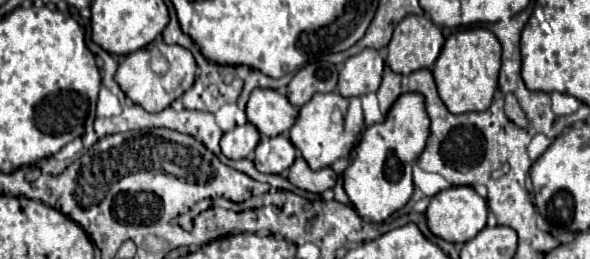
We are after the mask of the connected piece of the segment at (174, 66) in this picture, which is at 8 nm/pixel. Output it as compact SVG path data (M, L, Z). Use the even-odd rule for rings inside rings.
M159 36L151 43L151 54L149 54L149 48L141 48L141 50L137 50L137 52L127 54L127 56L123 58L123 62L119 62L115 80L117 80L117 84L121 86L121 90L123 90L135 104L143 106L147 112L159 112L159 110L165 110L165 108L167 108L173 100L177 100L187 88L193 86L195 70L197 70L197 64L195 64L195 58L191 56L189 50L185 50L183 46L169 46L169 44L165 44L162 37ZM153 49L157 49L167 60L168 64L171 64L171 70L169 70L165 76L157 76L157 74L153 72L152 67L149 66Z

